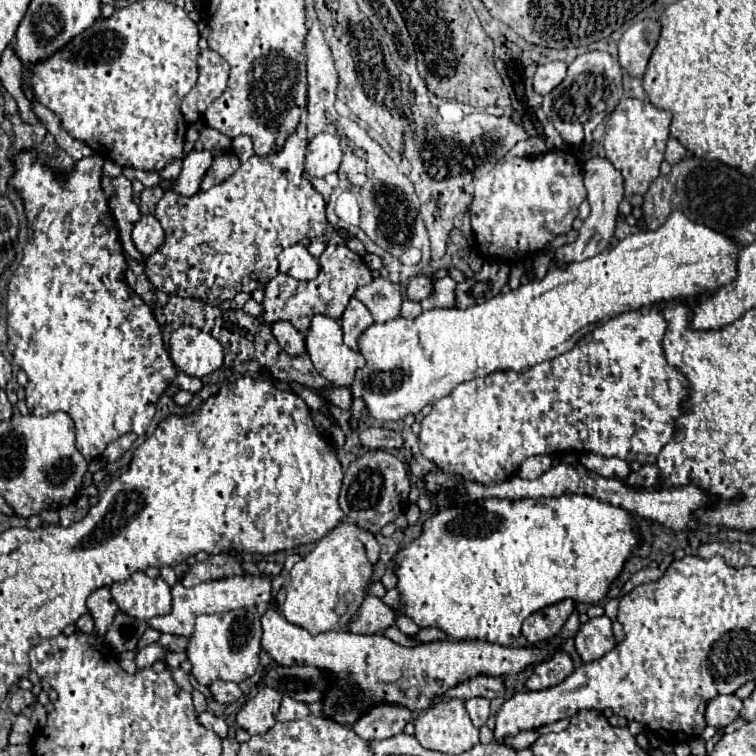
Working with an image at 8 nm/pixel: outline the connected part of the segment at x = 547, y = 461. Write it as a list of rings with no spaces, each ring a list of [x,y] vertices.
[[[538,455],[538,457],[528,457],[522,467],[518,469],[518,475],[522,479],[538,479],[538,475],[546,473],[552,467],[552,457],[550,455]]]

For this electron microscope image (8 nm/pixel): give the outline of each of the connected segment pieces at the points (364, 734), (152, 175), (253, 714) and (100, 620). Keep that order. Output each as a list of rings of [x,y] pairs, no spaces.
[[[380,703],[366,711],[352,729],[366,741],[388,739],[402,733],[404,725],[410,721],[412,713],[396,703]]]
[[[124,168],[123,175],[130,179],[138,179],[145,187],[156,187],[161,179],[158,171],[144,171],[139,169]]]
[[[260,687],[256,697],[246,701],[246,705],[236,715],[236,723],[246,729],[250,735],[268,731],[276,723],[276,713],[280,707],[282,695],[272,687]]]
[[[100,587],[88,597],[88,611],[92,613],[94,623],[96,623],[96,637],[102,639],[104,633],[108,631],[114,615],[118,613],[118,605],[114,603],[108,587]]]

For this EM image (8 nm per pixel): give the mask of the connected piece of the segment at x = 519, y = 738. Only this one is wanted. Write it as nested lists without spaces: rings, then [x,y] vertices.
[[[522,731],[522,733],[514,735],[514,737],[502,739],[502,743],[508,743],[508,745],[512,745],[516,751],[522,751],[522,749],[530,747],[530,745],[534,743],[534,739],[538,739],[538,735],[542,735],[542,733],[540,733],[540,731]]]

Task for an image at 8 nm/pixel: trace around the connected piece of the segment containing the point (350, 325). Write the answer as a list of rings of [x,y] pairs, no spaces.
[[[352,297],[342,319],[340,319],[340,325],[342,325],[342,331],[344,331],[344,343],[350,347],[350,349],[358,349],[356,347],[356,341],[360,337],[360,333],[370,327],[374,321],[372,321],[372,315],[370,311],[356,299]]]

